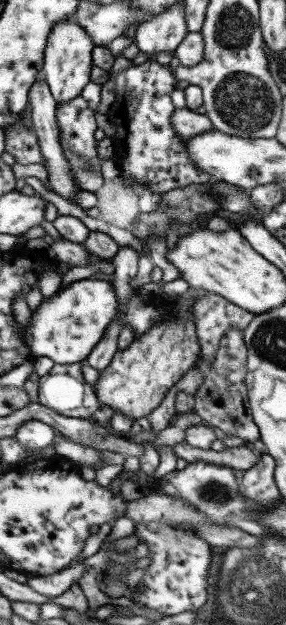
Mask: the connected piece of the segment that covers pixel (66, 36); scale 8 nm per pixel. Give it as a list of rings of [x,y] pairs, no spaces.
[[[76,21],[60,22],[49,33],[42,70],[56,103],[69,103],[75,97],[81,96],[81,89],[91,79],[91,67],[94,66],[92,61],[94,47],[89,35]]]

